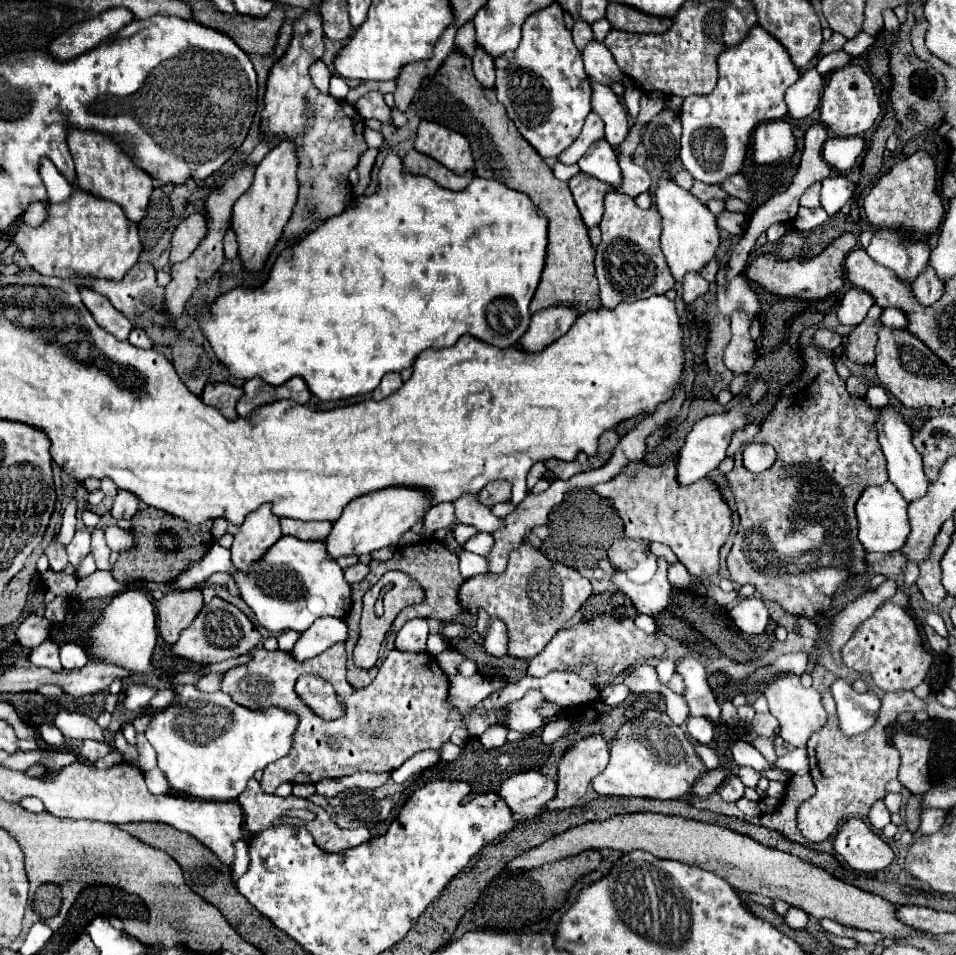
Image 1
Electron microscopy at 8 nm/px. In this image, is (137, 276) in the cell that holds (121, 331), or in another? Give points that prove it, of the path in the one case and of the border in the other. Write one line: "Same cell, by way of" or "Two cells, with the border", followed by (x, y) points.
Two cells, with the border (85, 284), (96, 291), (96, 293), (107, 297), (110, 303), (133, 322), (135, 326)

